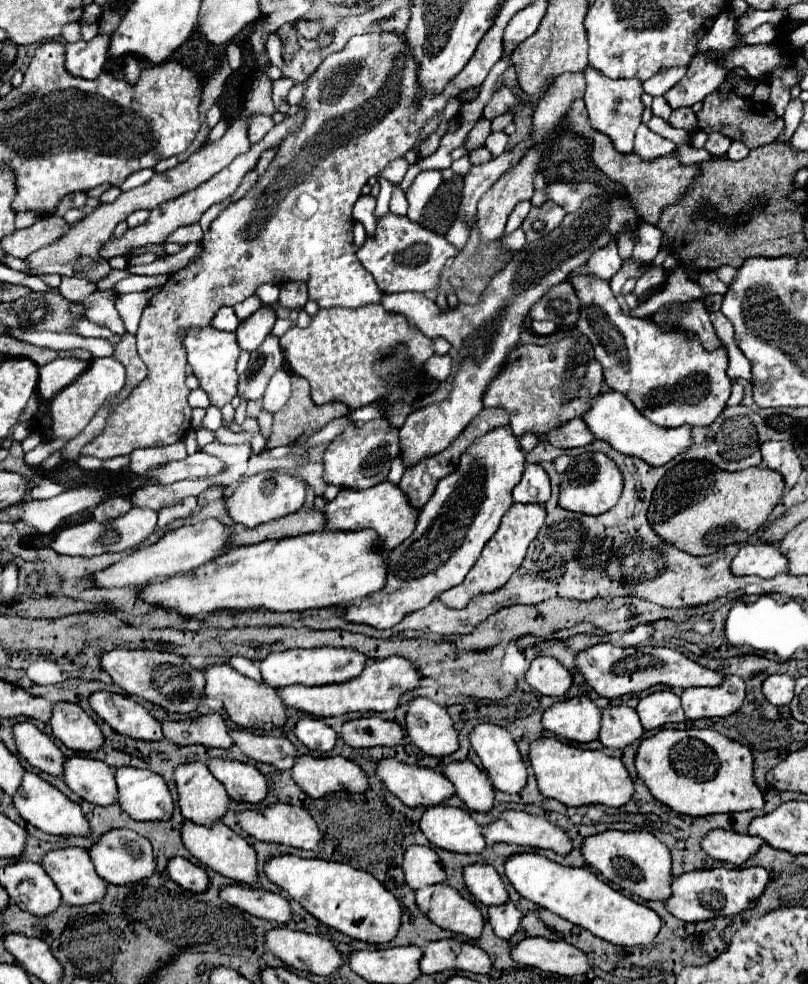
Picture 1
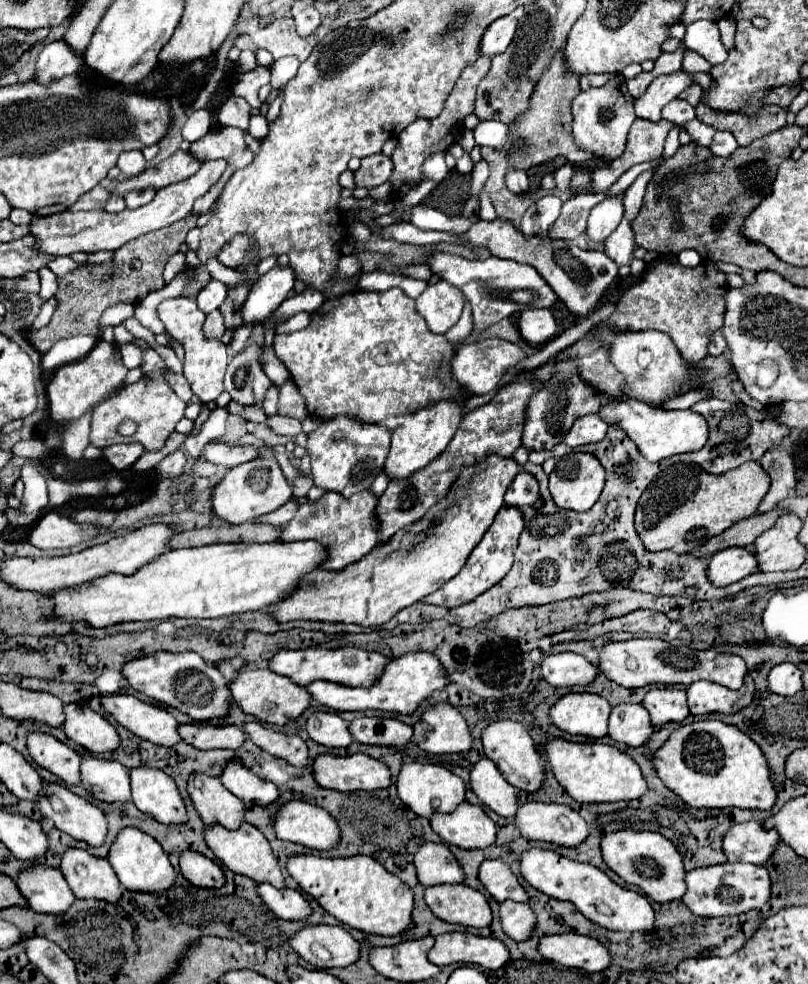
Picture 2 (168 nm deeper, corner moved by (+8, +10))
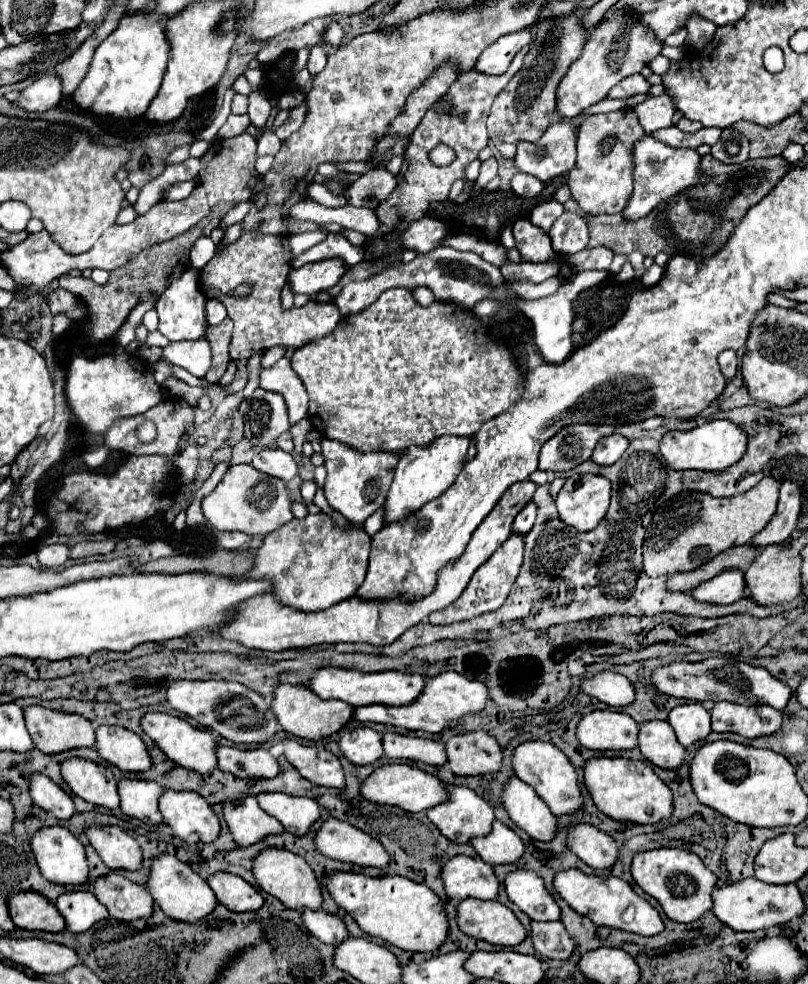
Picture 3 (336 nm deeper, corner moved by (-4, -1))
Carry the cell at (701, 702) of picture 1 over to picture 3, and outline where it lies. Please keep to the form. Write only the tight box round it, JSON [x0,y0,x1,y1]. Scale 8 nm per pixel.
[711,702,783,738]

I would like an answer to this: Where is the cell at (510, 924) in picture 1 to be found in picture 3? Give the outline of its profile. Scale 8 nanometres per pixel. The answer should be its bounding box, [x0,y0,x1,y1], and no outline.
[531,920,577,960]

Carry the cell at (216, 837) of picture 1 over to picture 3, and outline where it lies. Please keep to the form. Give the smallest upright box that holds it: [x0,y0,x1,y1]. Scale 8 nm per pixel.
[253,848,323,912]

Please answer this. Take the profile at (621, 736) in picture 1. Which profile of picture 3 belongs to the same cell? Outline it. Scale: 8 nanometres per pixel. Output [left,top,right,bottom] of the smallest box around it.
[639,720,687,770]

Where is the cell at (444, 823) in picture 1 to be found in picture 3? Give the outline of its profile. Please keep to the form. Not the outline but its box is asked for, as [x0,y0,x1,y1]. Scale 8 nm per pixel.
[471,822,525,866]

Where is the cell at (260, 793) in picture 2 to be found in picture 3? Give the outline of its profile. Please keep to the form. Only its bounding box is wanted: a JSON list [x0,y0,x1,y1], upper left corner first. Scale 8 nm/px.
[257,792,321,836]

